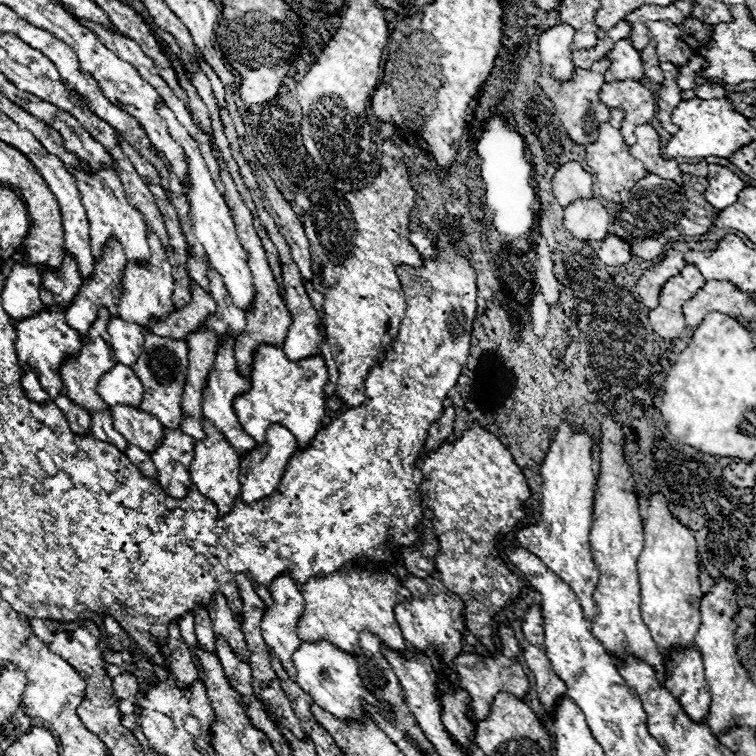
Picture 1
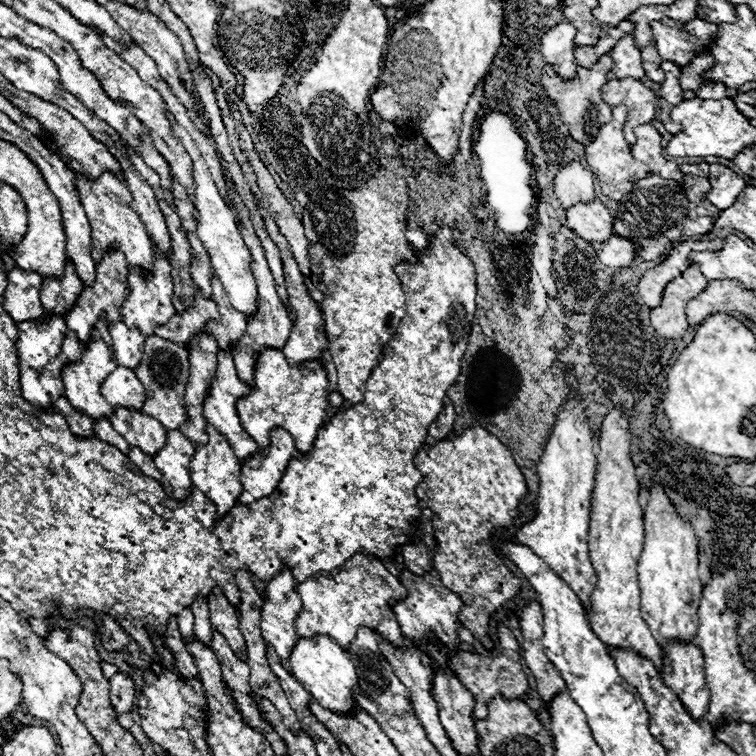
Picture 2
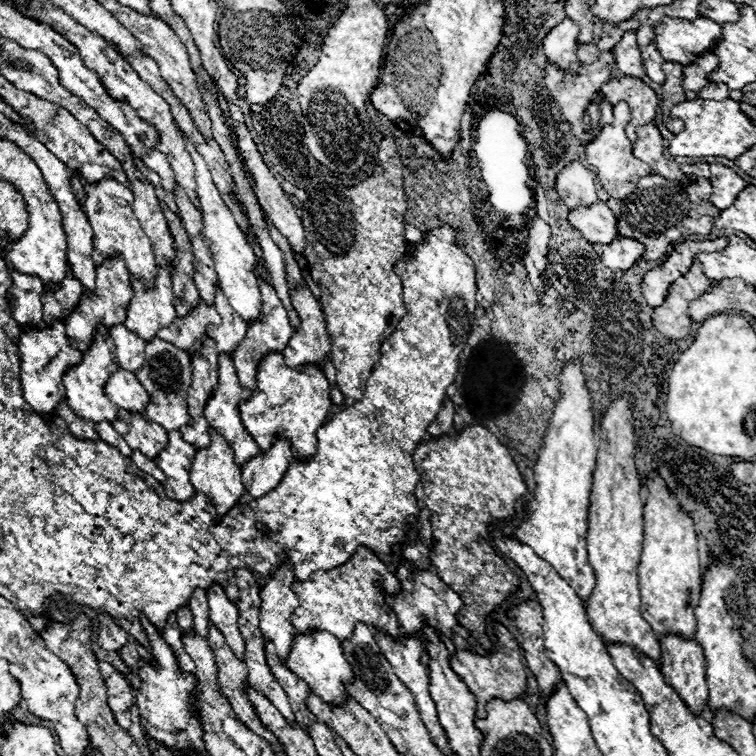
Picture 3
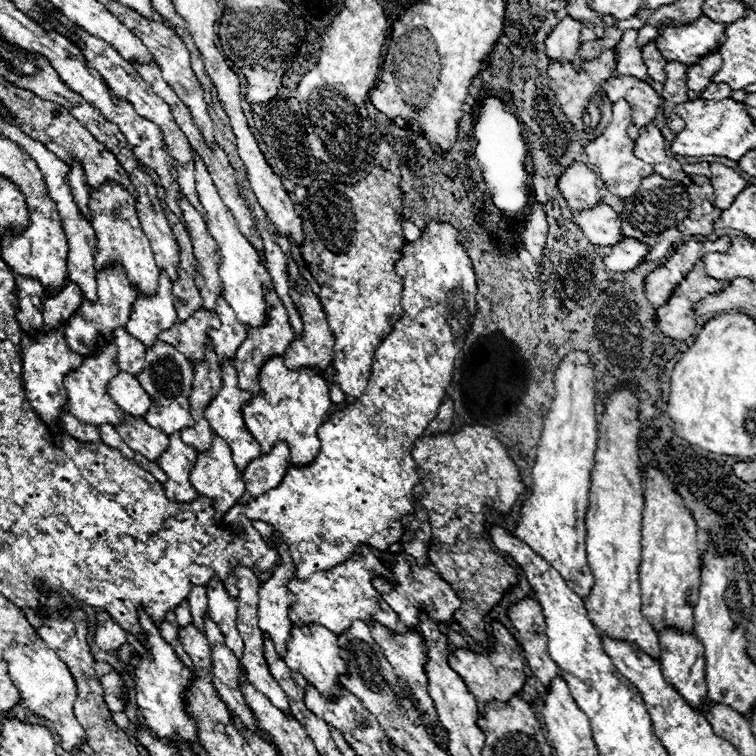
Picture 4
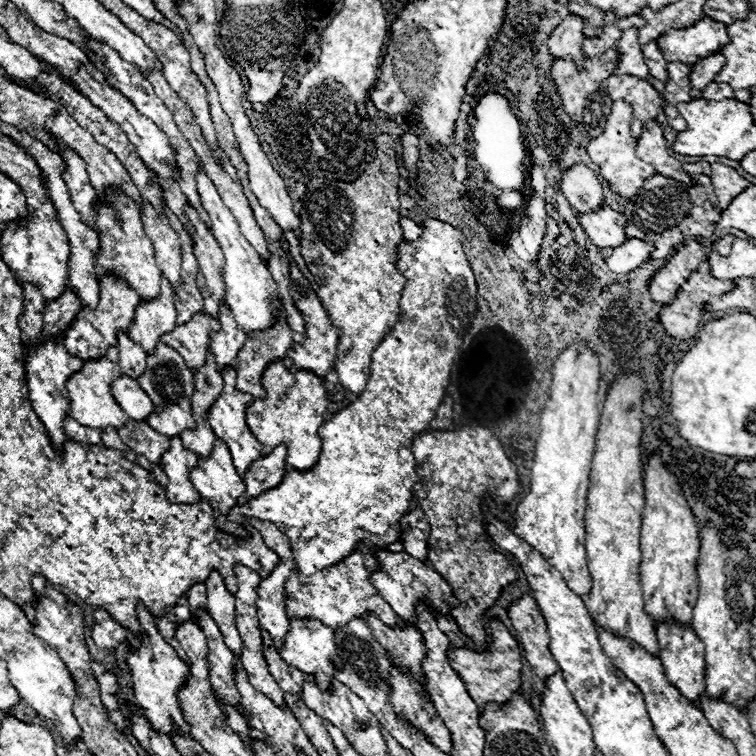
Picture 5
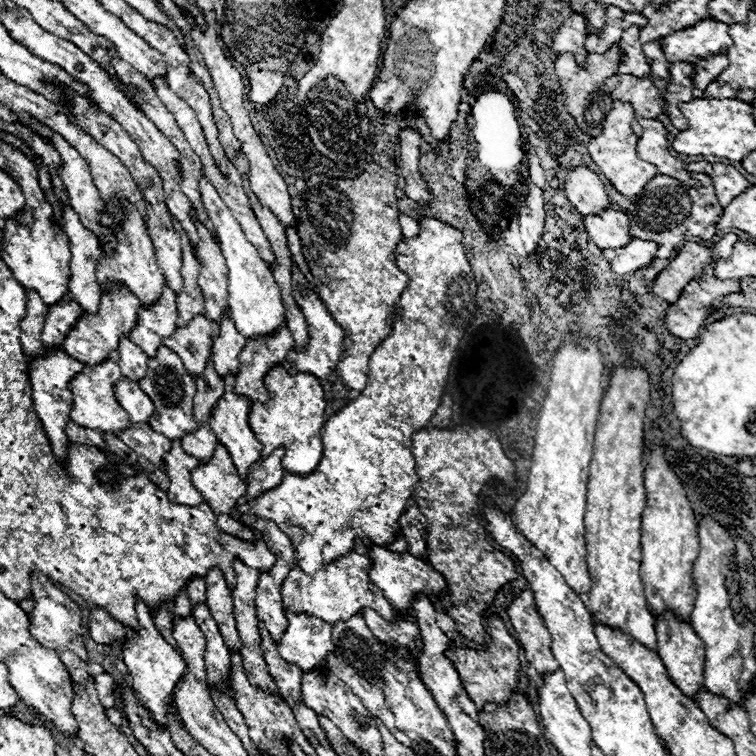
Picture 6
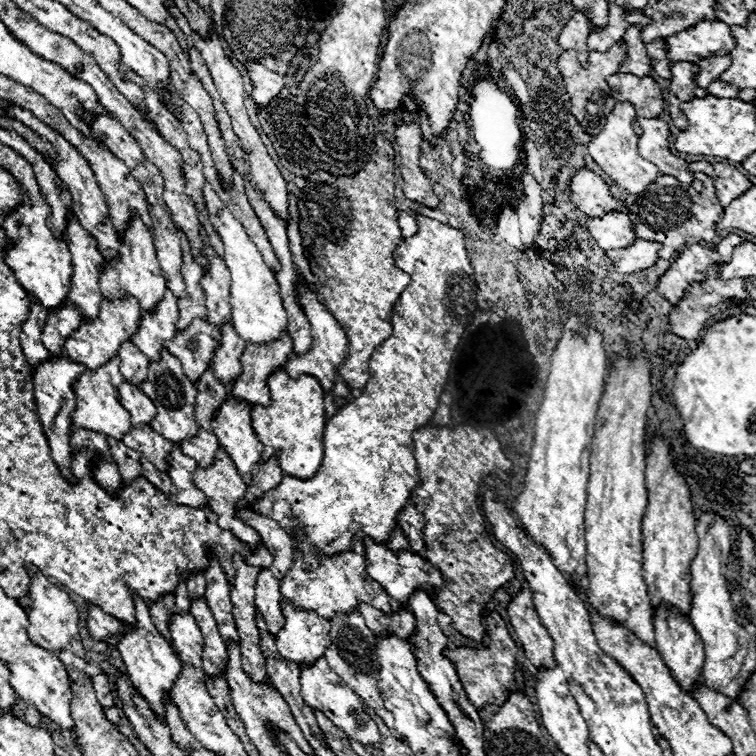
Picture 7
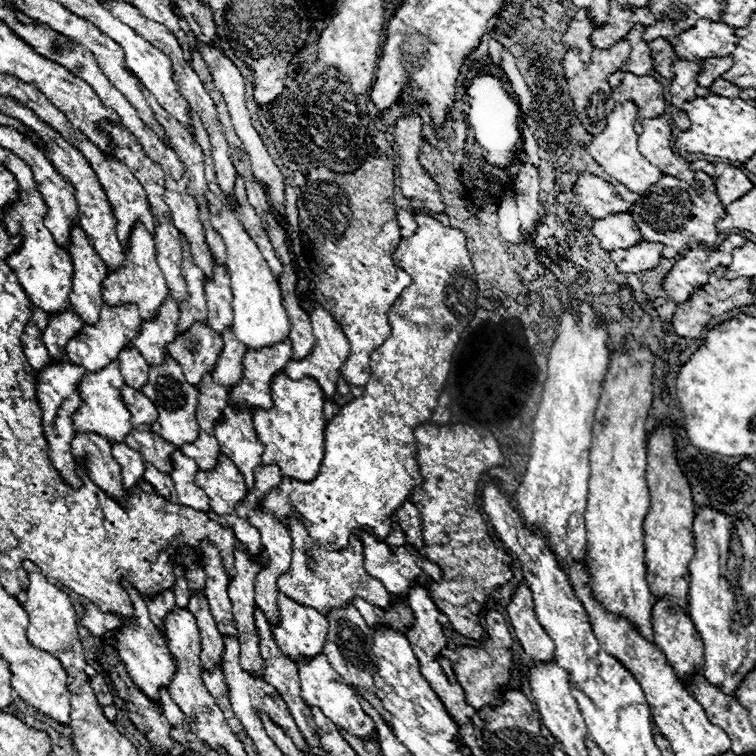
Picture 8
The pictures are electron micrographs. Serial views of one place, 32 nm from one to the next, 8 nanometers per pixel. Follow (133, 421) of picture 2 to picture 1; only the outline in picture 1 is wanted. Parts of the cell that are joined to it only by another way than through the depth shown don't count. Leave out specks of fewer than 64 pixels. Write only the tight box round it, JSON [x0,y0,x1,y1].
[110,404,164,454]

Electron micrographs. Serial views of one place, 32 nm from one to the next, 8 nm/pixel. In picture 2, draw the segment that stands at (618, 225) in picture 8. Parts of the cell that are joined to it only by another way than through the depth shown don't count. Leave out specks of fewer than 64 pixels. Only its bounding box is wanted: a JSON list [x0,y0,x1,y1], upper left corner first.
[566,200,614,242]

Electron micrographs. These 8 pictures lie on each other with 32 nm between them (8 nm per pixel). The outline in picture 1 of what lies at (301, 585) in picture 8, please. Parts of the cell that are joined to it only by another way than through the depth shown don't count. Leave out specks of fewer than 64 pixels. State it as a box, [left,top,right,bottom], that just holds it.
[300,564,412,654]

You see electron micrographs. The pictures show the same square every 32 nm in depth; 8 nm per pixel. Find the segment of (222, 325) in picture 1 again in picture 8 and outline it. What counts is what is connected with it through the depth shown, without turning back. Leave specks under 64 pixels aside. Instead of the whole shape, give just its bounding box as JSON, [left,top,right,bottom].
[212,328,246,388]

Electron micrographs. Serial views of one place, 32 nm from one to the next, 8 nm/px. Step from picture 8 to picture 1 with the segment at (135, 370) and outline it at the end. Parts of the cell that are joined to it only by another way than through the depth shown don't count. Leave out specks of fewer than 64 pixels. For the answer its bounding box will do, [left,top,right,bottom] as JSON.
[108,318,146,366]

